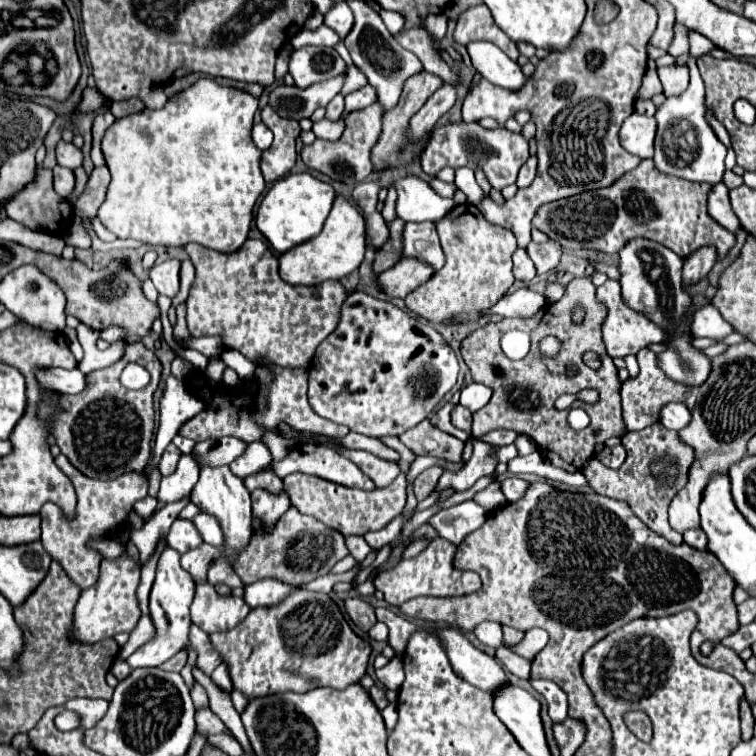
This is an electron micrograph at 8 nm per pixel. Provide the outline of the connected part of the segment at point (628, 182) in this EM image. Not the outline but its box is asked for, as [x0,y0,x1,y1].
[533,160,735,258]

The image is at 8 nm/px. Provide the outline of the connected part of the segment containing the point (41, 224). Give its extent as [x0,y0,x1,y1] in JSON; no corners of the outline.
[7,168,73,232]

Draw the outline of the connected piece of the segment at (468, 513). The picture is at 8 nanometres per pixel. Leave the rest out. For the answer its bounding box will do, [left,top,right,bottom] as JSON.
[427,500,489,544]

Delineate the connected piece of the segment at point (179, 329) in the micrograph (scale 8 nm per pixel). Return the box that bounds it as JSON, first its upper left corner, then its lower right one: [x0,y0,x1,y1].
[173,304,189,338]

